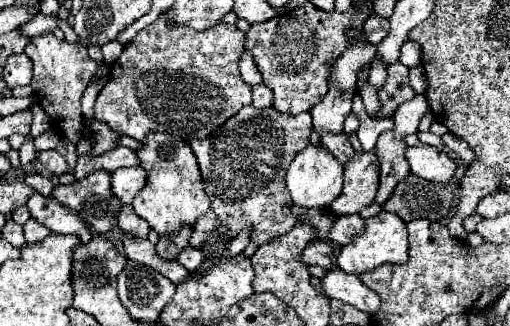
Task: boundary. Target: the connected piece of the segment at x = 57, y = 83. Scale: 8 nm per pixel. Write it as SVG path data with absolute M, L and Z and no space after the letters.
M48 33L48 35L32 37L32 41L26 45L24 53L30 57L30 61L34 65L34 77L32 77L30 85L34 87L42 109L52 119L52 123L54 123L52 129L60 137L66 135L66 139L72 141L74 145L80 139L88 139L92 143L90 155L102 155L102 153L114 149L118 145L118 139L122 137L122 133L116 133L114 129L110 129L108 125L104 125L96 119L88 121L80 113L80 93L86 89L88 81L92 79L92 75L98 69L96 61L90 59L90 55L86 53L84 45L80 45L80 43L70 45L66 41L58 41L52 33Z

